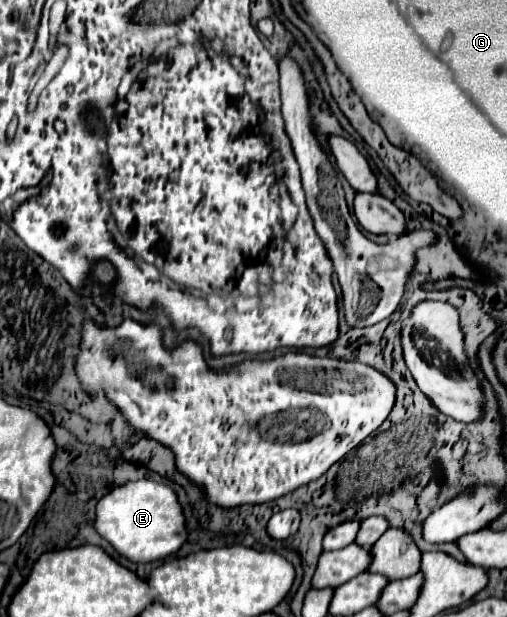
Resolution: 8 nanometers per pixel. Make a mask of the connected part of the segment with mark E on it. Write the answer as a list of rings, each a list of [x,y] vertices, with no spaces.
[[[153,480],[127,482],[103,496],[103,500],[97,504],[95,528],[121,556],[133,562],[163,560],[179,552],[189,536],[183,508],[175,490],[163,482]]]

